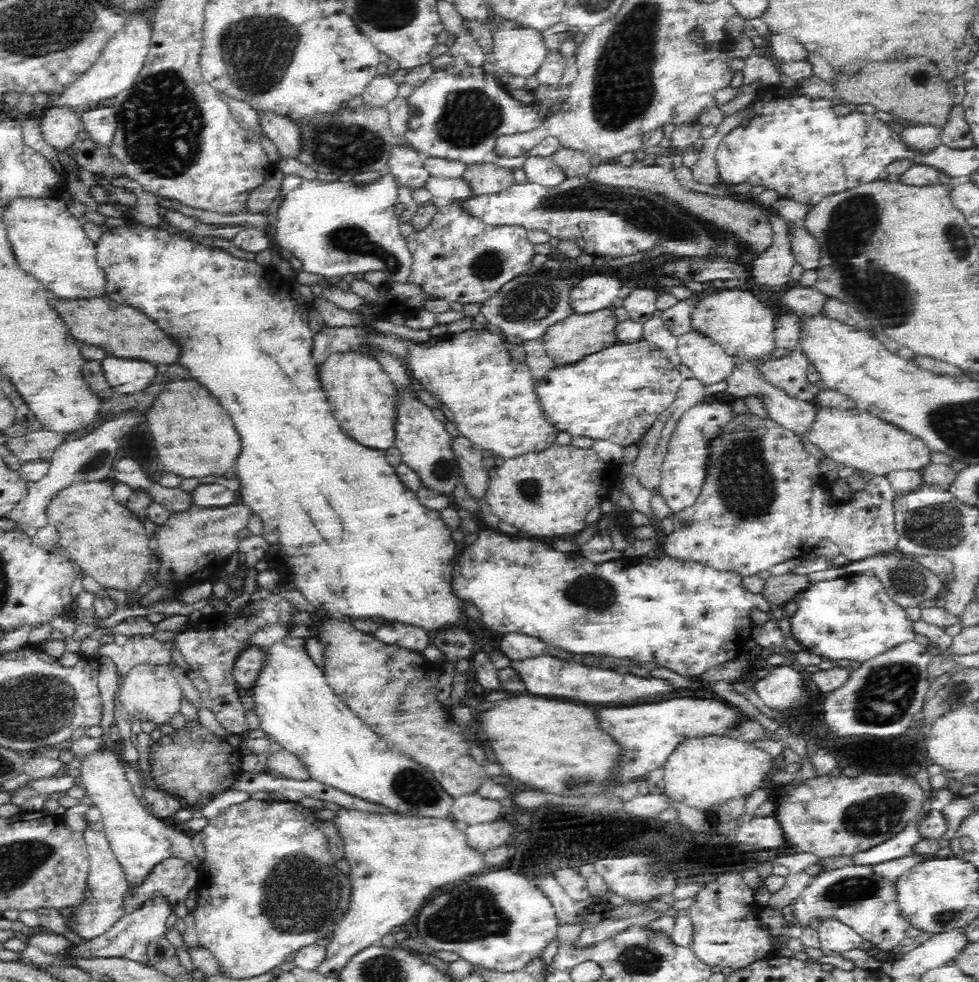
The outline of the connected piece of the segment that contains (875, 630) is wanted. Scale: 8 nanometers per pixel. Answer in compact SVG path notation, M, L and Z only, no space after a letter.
M847 575L819 581L810 584L806 591L799 594L796 601L798 610L789 618L792 636L799 642L802 650L832 662L846 658L853 665L858 665L897 644L914 639L913 622L906 616L905 608L890 599L882 581L876 575Z

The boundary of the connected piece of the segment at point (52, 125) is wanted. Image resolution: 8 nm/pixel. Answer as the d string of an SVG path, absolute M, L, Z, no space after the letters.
M68 106L50 107L41 118L41 135L50 146L60 152L64 152L83 129L79 111Z

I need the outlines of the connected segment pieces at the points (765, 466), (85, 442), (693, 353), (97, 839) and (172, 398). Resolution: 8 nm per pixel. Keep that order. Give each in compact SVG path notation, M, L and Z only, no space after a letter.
M746 407L744 414L737 414L734 411L734 417L727 420L720 428L719 431L707 442L707 454L708 461L706 461L706 479L704 479L704 486L693 506L678 512L674 518L674 531L666 538L666 542L660 549L670 558L674 560L682 560L683 562L698 562L713 568L718 571L735 572L735 574L743 576L750 576L761 574L764 575L769 572L769 568L774 564L780 564L780 562L786 562L791 558L806 559L810 552L817 548L818 544L822 540L827 540L836 544L840 550L842 556L846 556L849 562L858 562L876 555L878 553L885 552L889 548L897 546L898 534L895 528L895 512L894 512L894 498L892 486L886 476L873 476L870 479L870 483L866 489L862 492L858 492L855 497L845 503L836 502L836 499L831 495L828 496L826 492L830 488L831 482L827 481L825 476L820 476L820 460L816 456L812 456L810 452L804 450L805 440L802 435L788 430L782 425L778 424L775 420L769 418L760 418L758 414L754 414Z
M124 412L89 431L69 438L64 444L60 444L49 461L48 475L38 480L36 484L32 484L28 488L28 494L14 506L14 509L3 514L3 518L14 524L26 526L26 528L35 528L37 531L48 526L45 510L58 490L62 490L74 482L94 482L112 476L111 472L114 468L120 438L138 422L138 418L140 418L140 414Z
M693 330L678 337L677 353L681 363L688 366L691 374L706 387L726 379L734 366L734 358L722 347Z
M88 823L82 832L86 839L87 849L90 853L89 869L87 872L86 892L78 906L72 907L72 916L66 919L66 928L76 936L90 941L98 939L108 932L122 916L126 916L124 900L126 900L127 882L120 863L110 848L108 839L103 831L95 831Z
M182 378L180 388L162 388L146 412L160 462L168 472L184 479L223 477L238 456L238 434L226 410L194 378Z

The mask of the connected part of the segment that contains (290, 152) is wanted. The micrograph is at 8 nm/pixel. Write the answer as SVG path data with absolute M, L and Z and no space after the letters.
M258 112L258 121L262 134L276 144L278 152L295 158L301 145L298 124L272 112Z

